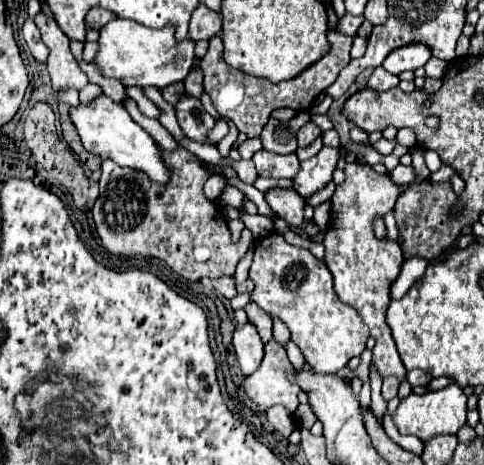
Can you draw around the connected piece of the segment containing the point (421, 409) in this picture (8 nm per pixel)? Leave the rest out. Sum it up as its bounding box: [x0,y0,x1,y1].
[394,382,468,442]

